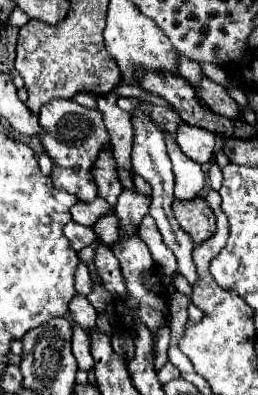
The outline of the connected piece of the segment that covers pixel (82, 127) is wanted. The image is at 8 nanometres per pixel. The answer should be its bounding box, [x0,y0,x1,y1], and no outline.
[39,98,109,202]

